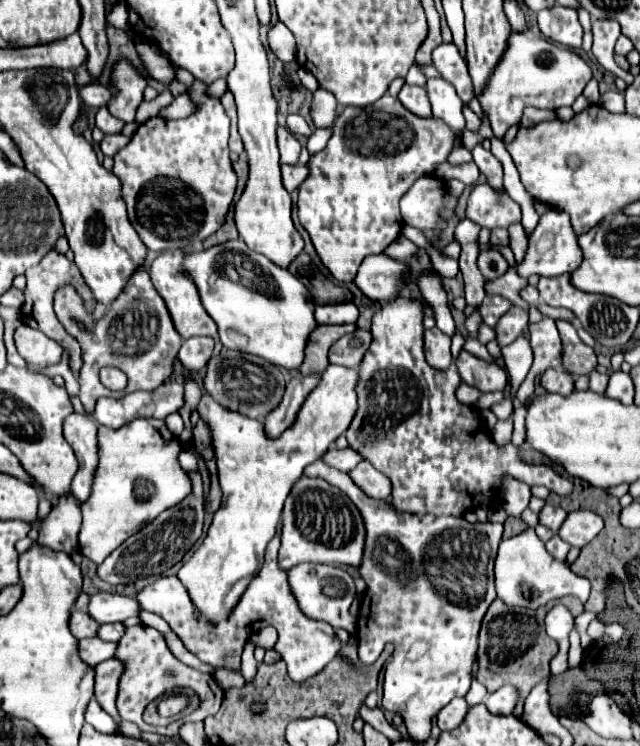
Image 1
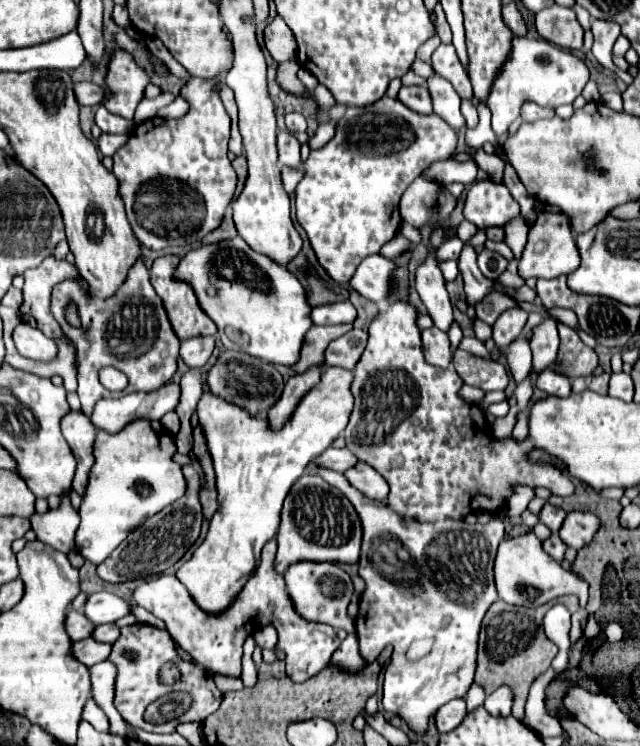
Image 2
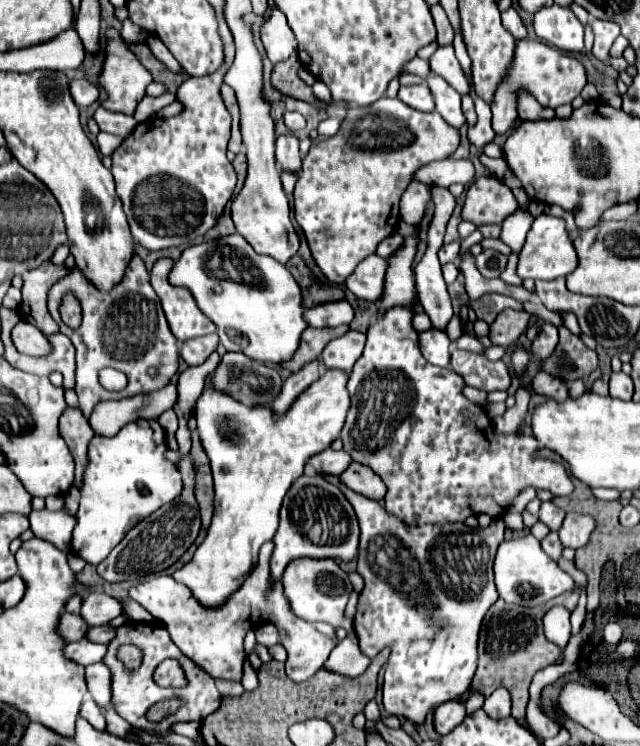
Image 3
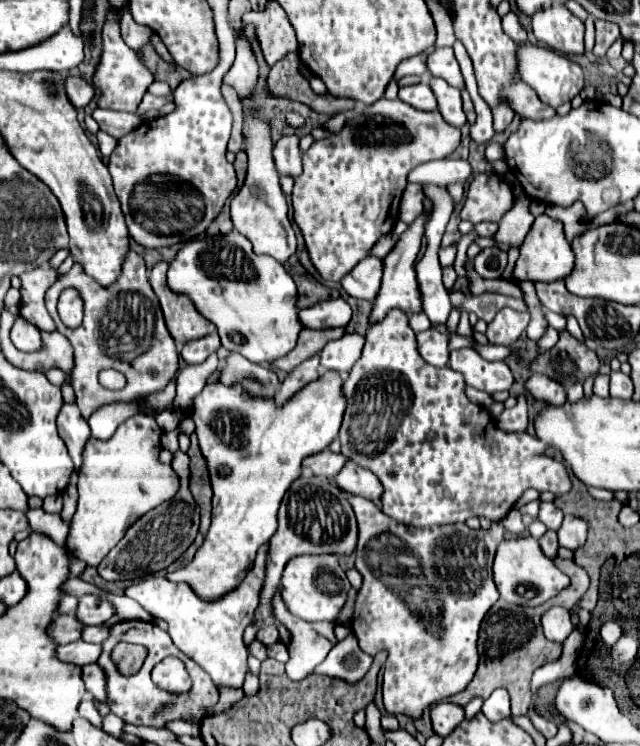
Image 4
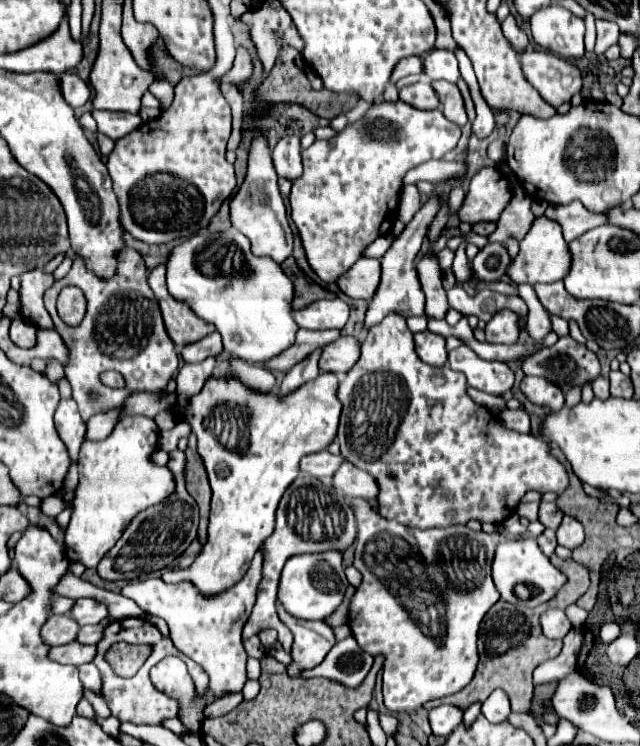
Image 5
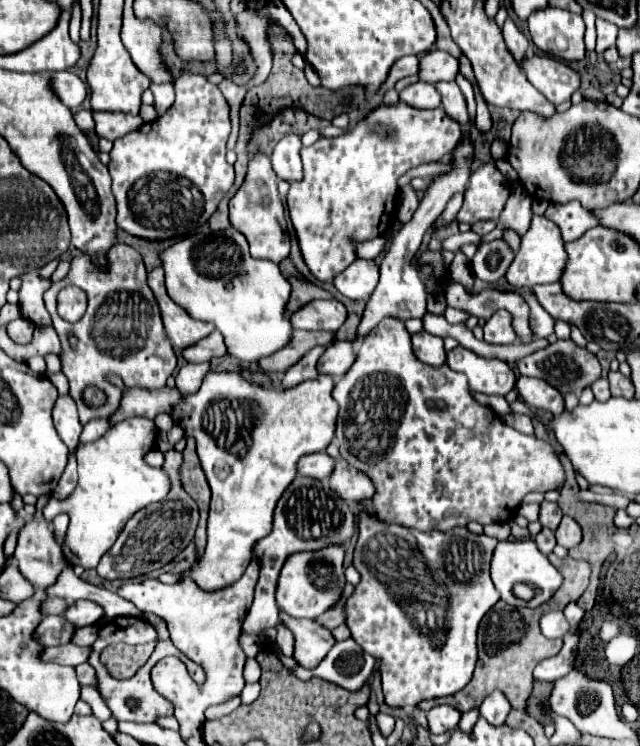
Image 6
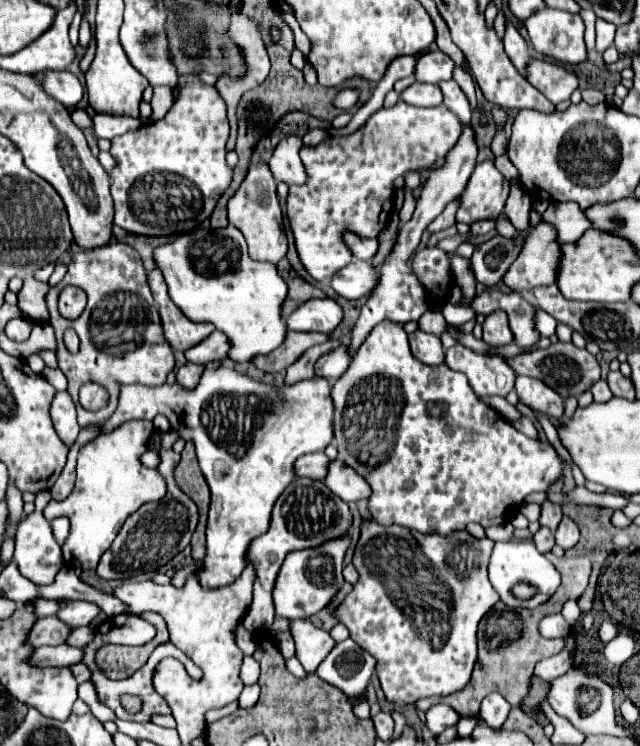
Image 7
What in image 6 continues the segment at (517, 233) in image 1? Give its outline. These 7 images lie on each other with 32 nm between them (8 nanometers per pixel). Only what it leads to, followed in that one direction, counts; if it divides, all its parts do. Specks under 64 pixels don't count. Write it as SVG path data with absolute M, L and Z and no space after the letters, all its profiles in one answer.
M516 186L506 202L506 208L498 220L496 230L483 236L483 242L503 239L506 229L516 230L520 236L524 236L524 232L530 228L530 218L532 218L530 204L532 204L532 198L526 194L526 190L522 186Z

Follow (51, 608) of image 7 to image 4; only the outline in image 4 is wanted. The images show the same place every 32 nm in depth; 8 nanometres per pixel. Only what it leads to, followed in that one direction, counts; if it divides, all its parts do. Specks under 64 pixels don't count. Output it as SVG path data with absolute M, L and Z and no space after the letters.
M68 595L63 596L59 601L58 608L53 615L53 618L54 616L58 616L58 614L60 614L60 616L74 616L74 618L76 618L75 612L77 605L78 600L75 597Z

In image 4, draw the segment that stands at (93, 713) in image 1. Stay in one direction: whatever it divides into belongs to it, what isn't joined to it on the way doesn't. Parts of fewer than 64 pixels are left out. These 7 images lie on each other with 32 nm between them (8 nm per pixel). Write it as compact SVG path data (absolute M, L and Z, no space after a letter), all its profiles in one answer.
M86 698L86 700L80 702L80 706L78 706L78 714L84 716L86 720L90 720L90 722L96 724L96 726L102 724L102 716L98 714L98 710L96 710L96 706L94 706L94 702L92 702L90 698Z

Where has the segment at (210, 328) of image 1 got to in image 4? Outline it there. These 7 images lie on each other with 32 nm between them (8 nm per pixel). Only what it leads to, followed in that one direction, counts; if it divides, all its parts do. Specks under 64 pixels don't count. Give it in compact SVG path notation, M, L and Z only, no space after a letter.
M158 262L150 272L150 284L160 300L168 332L172 334L176 344L182 346L190 340L198 340L214 332L212 324L208 324L208 320L204 320L192 308L190 300L184 300L184 296L176 296L166 286L166 270L168 270L168 262Z

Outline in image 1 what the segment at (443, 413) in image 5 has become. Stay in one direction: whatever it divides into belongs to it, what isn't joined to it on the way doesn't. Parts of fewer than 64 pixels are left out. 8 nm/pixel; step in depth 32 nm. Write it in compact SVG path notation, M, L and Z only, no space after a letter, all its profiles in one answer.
M396 298L376 312L372 318L372 344L358 366L358 410L346 430L348 446L368 460L392 482L390 504L398 512L410 512L416 516L464 516L468 510L478 506L494 508L504 490L504 474L526 482L528 486L546 486L558 496L572 492L572 482L560 476L550 466L526 464L520 456L520 448L512 442L498 446L484 430L484 420L474 406L466 406L456 398L460 376L456 368L436 370L424 360L422 350L422 304Z

